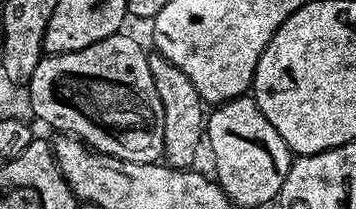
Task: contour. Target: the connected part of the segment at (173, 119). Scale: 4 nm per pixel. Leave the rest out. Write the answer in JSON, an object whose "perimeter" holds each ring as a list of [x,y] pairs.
{"perimeter":[[[154,53],[149,56],[152,69],[152,85],[156,85],[156,93],[164,105],[164,159],[175,169],[190,169],[195,166],[194,158],[198,155],[198,146],[204,143],[204,128],[208,118],[200,93],[196,93],[196,85],[188,81],[188,76],[180,73],[172,61]]]}

